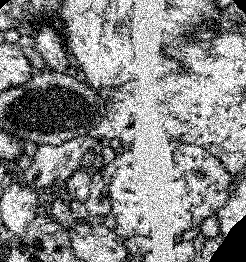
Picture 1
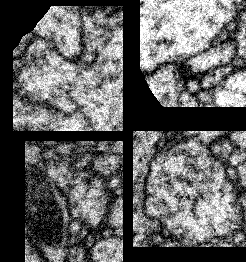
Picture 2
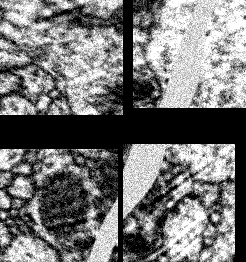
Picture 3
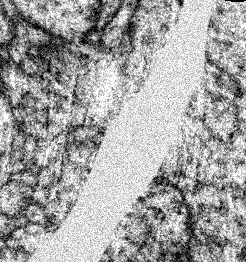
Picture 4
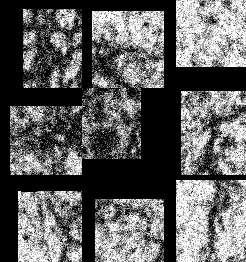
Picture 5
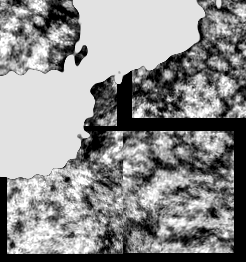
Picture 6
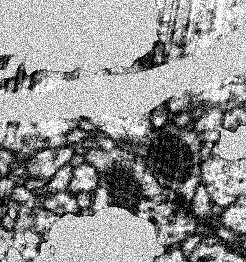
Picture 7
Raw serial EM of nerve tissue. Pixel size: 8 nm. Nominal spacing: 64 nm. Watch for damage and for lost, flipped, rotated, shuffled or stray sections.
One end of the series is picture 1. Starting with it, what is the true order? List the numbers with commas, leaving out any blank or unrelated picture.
1, 2, 4, 6, 5, 7, 3

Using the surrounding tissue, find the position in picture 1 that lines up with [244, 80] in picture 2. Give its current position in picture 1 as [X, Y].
[23, 71]

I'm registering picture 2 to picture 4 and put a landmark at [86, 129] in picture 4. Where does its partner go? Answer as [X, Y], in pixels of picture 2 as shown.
[55, 149]

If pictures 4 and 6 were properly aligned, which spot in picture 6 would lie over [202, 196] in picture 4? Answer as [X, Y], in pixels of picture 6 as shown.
[147, 180]

